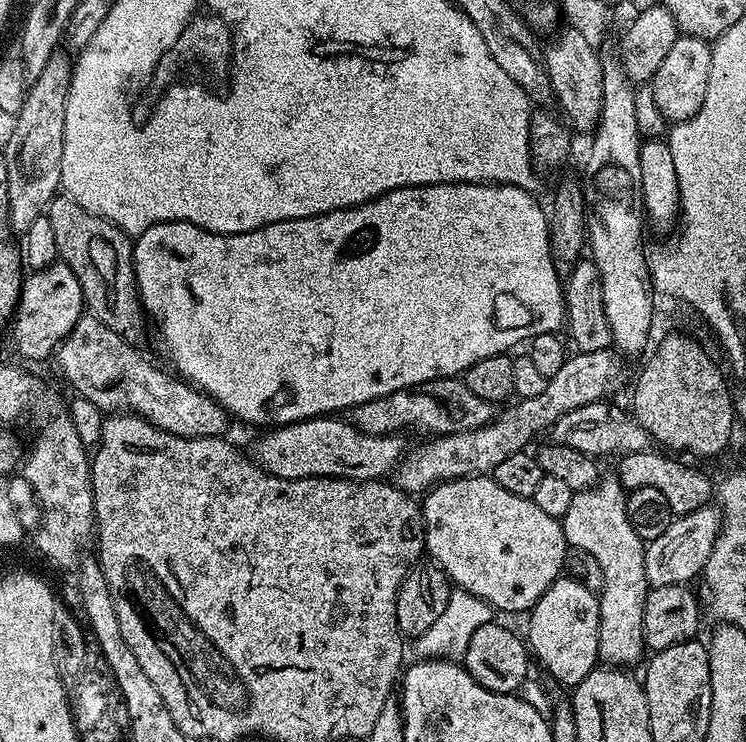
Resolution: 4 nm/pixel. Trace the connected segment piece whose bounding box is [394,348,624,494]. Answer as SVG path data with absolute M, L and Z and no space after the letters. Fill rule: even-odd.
M612 348L569 355L562 370L548 377L546 390L542 390L542 394L525 400L517 399L508 406L513 408L505 407L490 423L478 430L428 438L425 444L418 445L413 452L411 449L398 465L394 476L396 487L409 494L423 494L445 480L491 473L492 468L503 459L510 458L510 454L525 451L529 447L528 443L543 428L544 431L551 429L556 420L562 418L562 414L570 414L570 410L578 410L578 406L601 403L607 397L604 396L607 392L615 390L624 372L619 359L621 357Z

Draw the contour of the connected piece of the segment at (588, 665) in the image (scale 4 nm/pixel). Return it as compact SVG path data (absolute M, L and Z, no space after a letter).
M561 575L559 580L538 598L538 602L527 613L528 636L526 643L531 655L560 684L575 686L593 672L600 660L598 638L600 637L600 597L586 590L582 582L571 576Z

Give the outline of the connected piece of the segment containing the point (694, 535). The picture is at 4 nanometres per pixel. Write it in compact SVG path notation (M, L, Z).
M705 506L685 516L677 516L658 538L647 541L646 578L653 588L671 584L688 584L704 571L712 553L712 544L722 527L722 512L719 507Z

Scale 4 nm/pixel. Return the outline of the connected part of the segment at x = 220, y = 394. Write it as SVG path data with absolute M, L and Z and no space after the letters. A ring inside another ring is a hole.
M416 184L412 188L399 188L384 192L370 204L362 204L359 208L343 208L337 212L327 212L321 216L310 218L298 218L297 220L283 220L274 222L265 228L250 230L233 236L223 236L217 232L205 232L203 228L194 226L190 222L158 222L150 226L135 237L132 246L132 269L136 275L136 290L140 297L140 308L145 313L156 316L156 324L160 327L160 344L168 355L168 360L173 364L175 375L180 380L187 382L192 387L204 392L209 399L223 406L229 417L241 420L244 424L253 424L259 430L271 430L279 428L281 424L297 424L299 420L312 420L315 416L340 414L345 410L356 408L360 404L370 402L374 398L382 398L386 394L394 394L403 388L417 388L431 380L447 380L459 377L467 372L474 362L491 356L502 356L511 353L515 344L523 345L533 340L538 334L559 333L565 327L566 317L564 314L564 286L562 276L559 276L558 265L552 258L552 237L550 235L550 216L547 211L540 209L538 201L532 197L533 193L527 188L519 188L513 184Z

